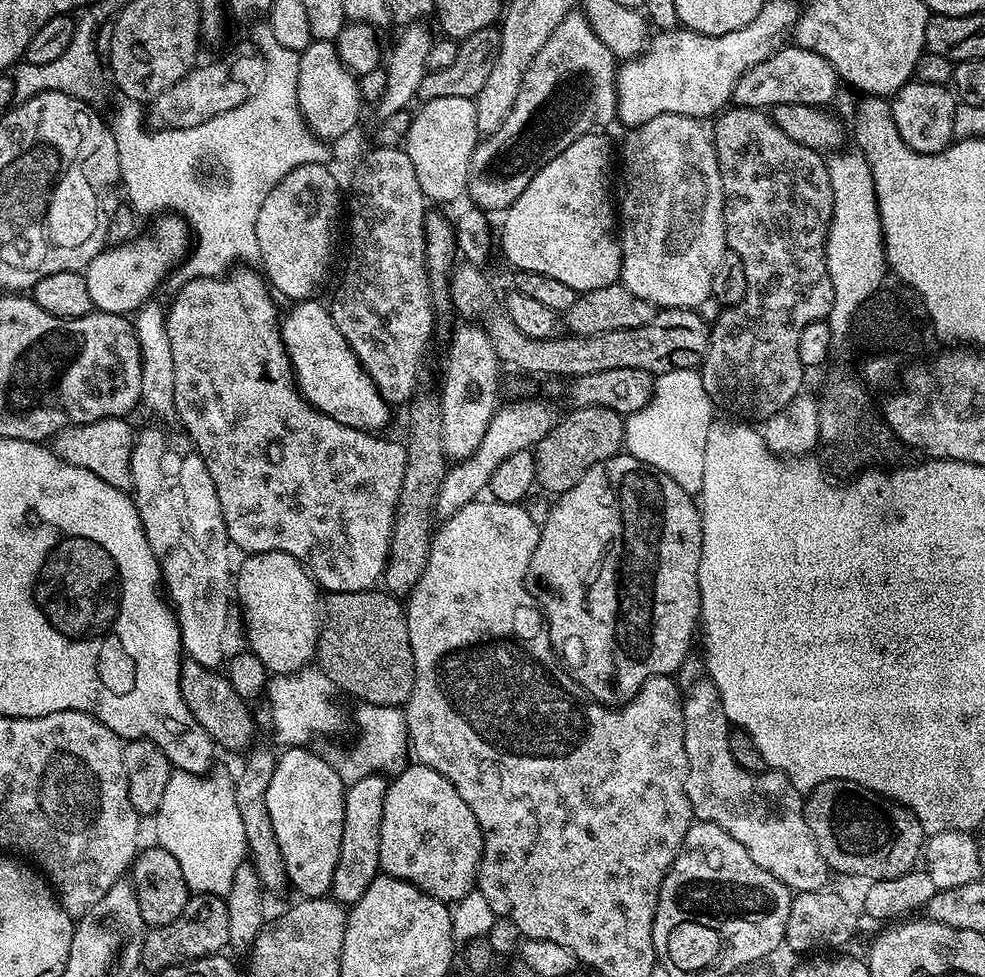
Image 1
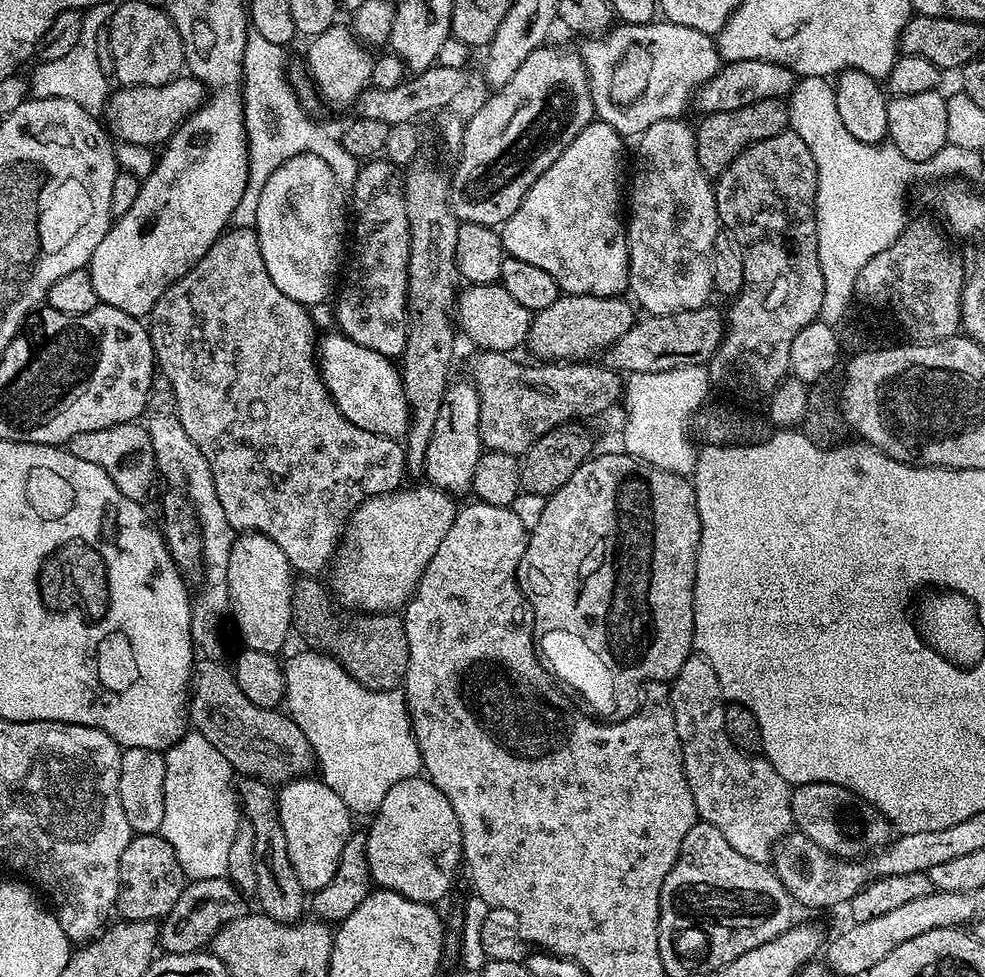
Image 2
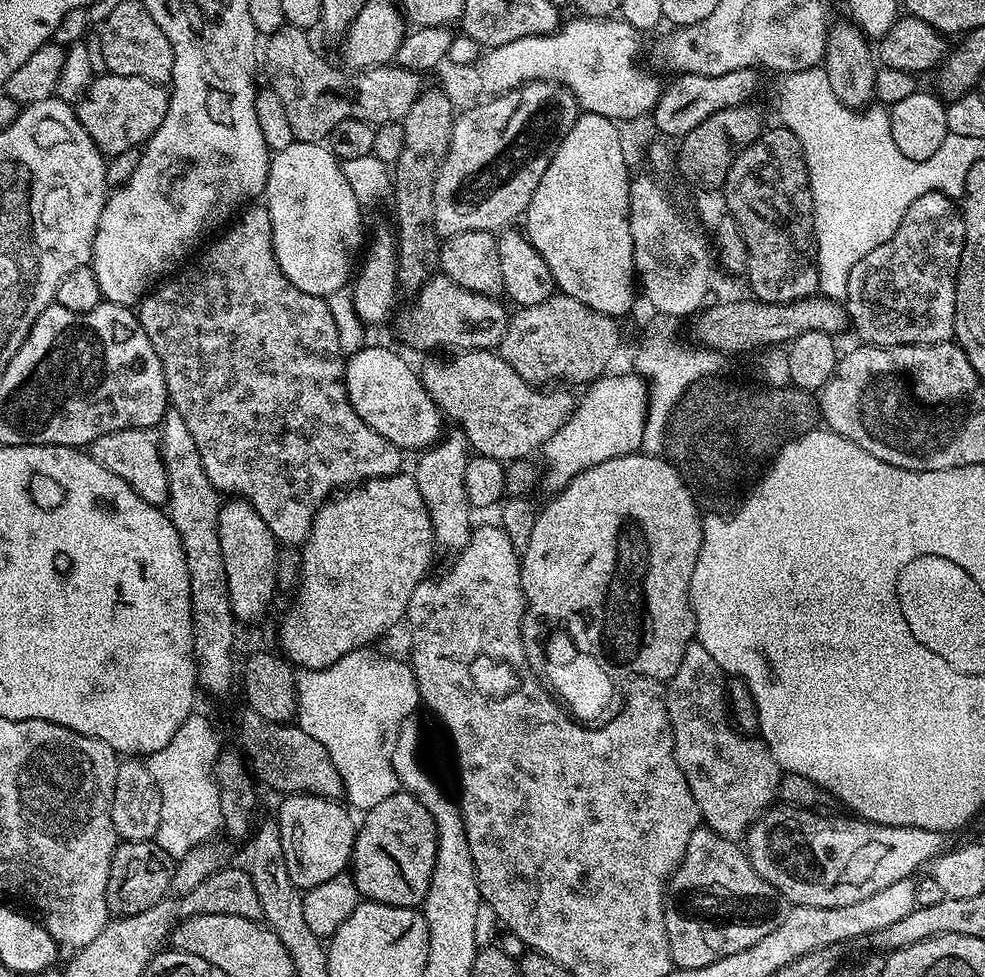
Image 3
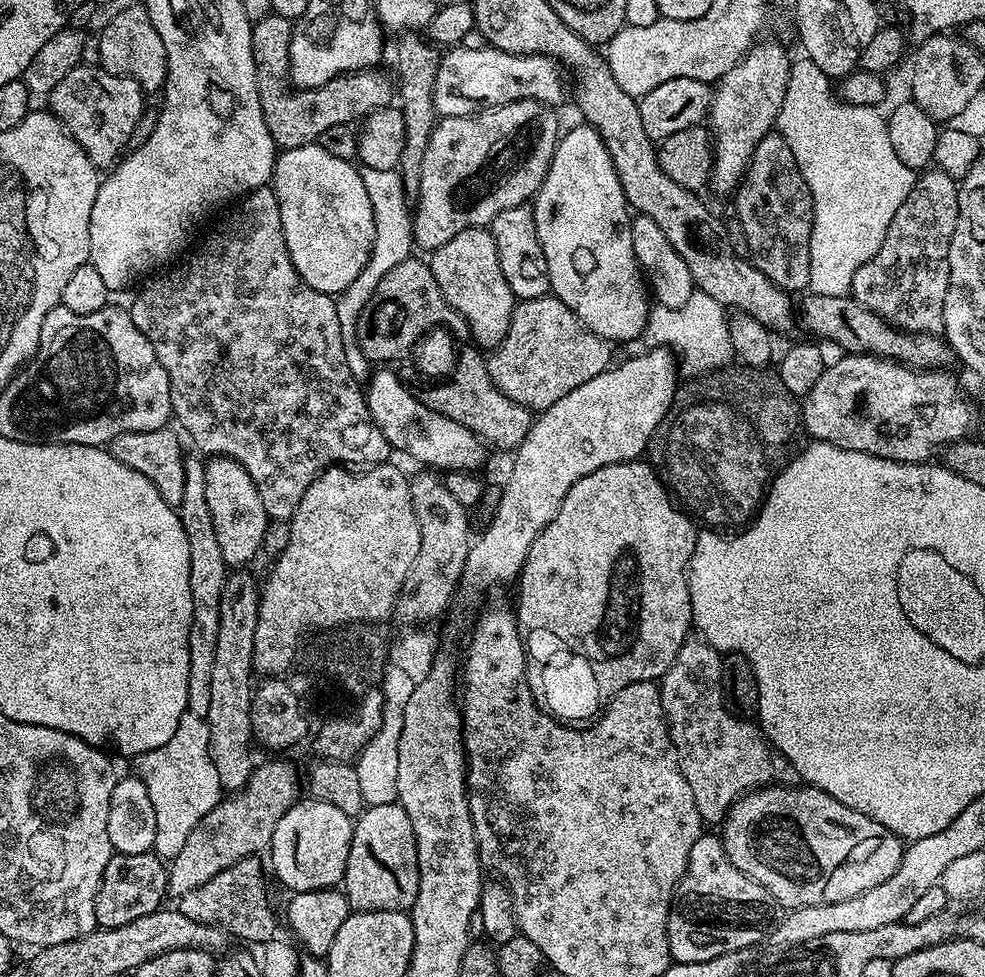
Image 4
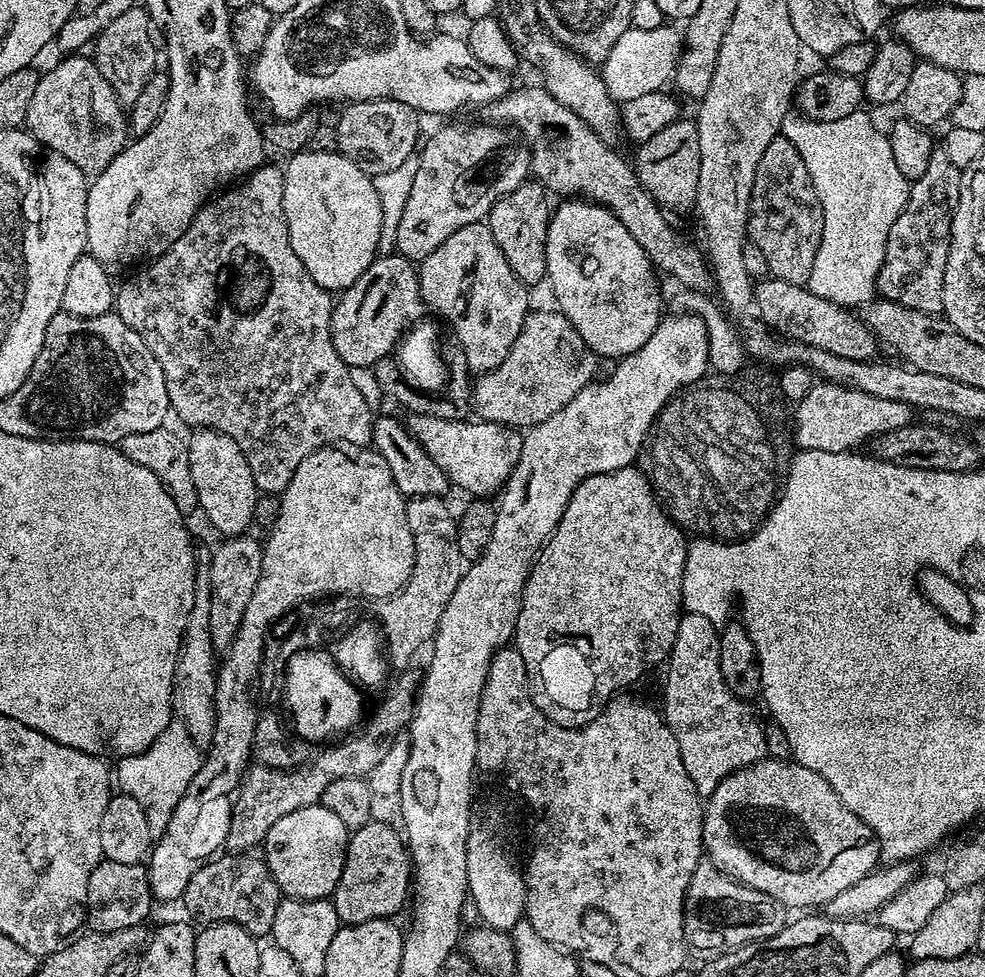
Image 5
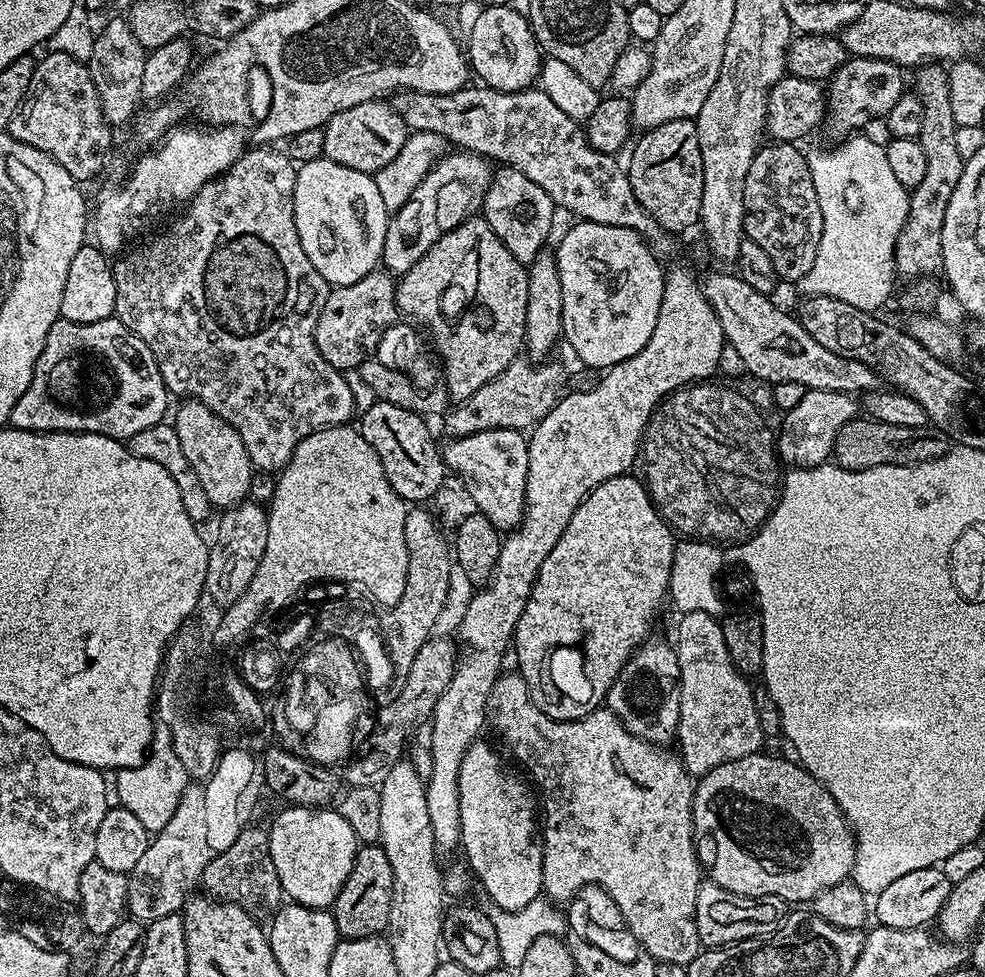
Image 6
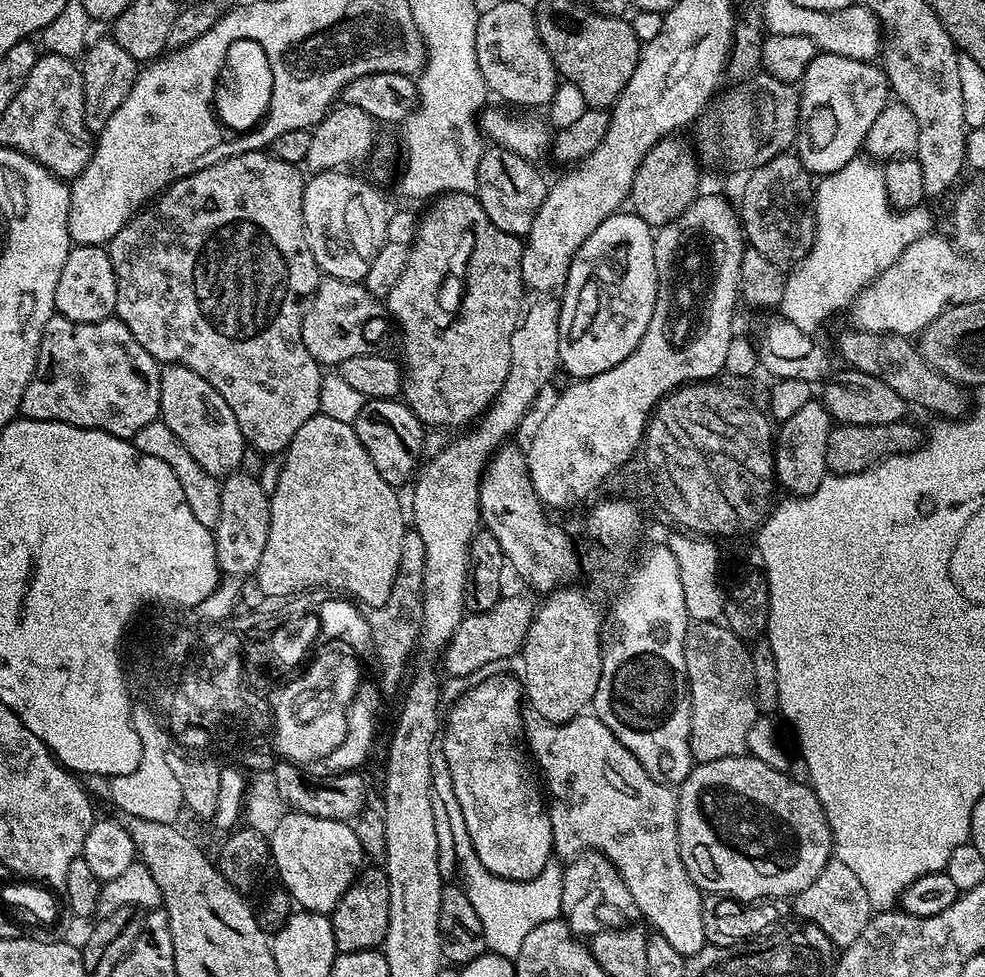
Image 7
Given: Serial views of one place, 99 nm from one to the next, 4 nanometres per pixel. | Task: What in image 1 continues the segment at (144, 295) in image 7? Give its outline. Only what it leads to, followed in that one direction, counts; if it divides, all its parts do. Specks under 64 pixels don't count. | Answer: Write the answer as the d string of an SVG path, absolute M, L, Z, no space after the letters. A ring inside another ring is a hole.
M244 266L239 270L229 271L223 276L211 276L210 278L194 278L187 280L179 285L180 289L176 292L176 297L169 303L166 308L166 338L170 340L170 354L174 358L174 406L176 407L175 419L180 420L180 424L185 428L187 439L190 441L197 455L200 456L202 462L205 463L206 470L209 471L210 478L214 482L214 490L218 494L218 506L222 506L222 518L226 522L226 530L228 531L229 541L233 545L236 544L241 548L241 553L251 554L254 552L281 552L282 554L290 554L290 558L294 558L297 562L304 565L304 569L312 575L313 580L325 593L342 592L342 591L366 591L375 589L381 583L384 567L388 564L388 547L392 541L392 520L396 516L396 503L398 502L398 494L402 490L402 474L406 470L406 450L401 441L382 440L371 431L362 428L351 428L342 422L334 422L334 418L330 418L326 414L322 414L309 400L305 400L300 394L299 388L296 386L296 377L292 374L292 363L288 361L288 349L284 347L282 338L280 337L281 313L276 313L276 304L272 301L273 293L270 291L269 285L266 283L265 277L259 271L251 272L251 267Z

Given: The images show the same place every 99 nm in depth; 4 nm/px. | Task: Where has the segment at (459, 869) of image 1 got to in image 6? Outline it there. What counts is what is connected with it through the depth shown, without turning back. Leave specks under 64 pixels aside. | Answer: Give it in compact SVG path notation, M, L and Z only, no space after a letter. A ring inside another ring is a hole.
M379 843L364 844L357 851L356 861L330 911L336 919L336 928L346 940L379 936L387 929L390 918L390 902L394 890L394 870L390 870L390 858L386 858Z

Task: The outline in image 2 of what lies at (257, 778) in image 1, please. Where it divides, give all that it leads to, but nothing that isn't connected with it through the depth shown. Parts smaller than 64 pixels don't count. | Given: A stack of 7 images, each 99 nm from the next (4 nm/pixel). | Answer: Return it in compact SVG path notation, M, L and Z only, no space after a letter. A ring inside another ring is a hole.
M241 779L238 784L238 804L243 819L250 830L254 830L254 874L258 878L254 896L260 899L259 911L283 924L295 924L305 915L306 893L298 882L298 874L294 874L290 850L286 850L286 830L282 830L277 789L261 780Z

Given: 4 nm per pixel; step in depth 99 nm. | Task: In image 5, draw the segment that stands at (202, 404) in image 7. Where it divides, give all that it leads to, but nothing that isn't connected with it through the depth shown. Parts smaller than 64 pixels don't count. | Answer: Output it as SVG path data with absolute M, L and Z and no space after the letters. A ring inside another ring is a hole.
M197 428L191 435L187 437L190 475L194 477L194 490L198 490L199 511L221 532L221 537L245 535L254 524L258 495L246 454L238 450L234 438L226 438L226 434L213 428Z

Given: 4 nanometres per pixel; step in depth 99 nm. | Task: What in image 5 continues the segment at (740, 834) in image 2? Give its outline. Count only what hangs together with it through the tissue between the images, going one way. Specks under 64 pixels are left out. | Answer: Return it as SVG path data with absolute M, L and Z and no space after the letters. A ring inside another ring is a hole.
M685 611L678 622L678 634L672 655L666 661L668 677L664 680L662 715L694 782L694 790L702 798L714 794L718 782L738 770L768 756L762 720L752 713L753 705L740 700L726 686L718 666L720 632L708 616Z

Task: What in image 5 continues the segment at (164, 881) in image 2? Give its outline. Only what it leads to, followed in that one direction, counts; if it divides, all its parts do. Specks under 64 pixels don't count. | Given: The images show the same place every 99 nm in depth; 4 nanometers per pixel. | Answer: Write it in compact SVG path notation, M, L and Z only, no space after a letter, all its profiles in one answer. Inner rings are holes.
M101 859L98 866L90 874L90 882L86 886L86 902L83 907L88 911L87 927L93 932L117 932L127 928L139 928L145 922L144 919L152 912L154 897L150 890L150 878L148 869L143 863L131 864L130 862L114 862Z

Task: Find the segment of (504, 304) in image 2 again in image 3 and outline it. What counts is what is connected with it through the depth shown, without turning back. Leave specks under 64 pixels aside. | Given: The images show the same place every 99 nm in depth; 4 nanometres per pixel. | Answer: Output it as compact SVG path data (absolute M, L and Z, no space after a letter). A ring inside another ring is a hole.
M443 274L431 276L411 300L412 305L401 307L395 320L397 334L412 348L454 348L461 353L496 350L506 334L510 312L504 309L503 299L466 290Z

